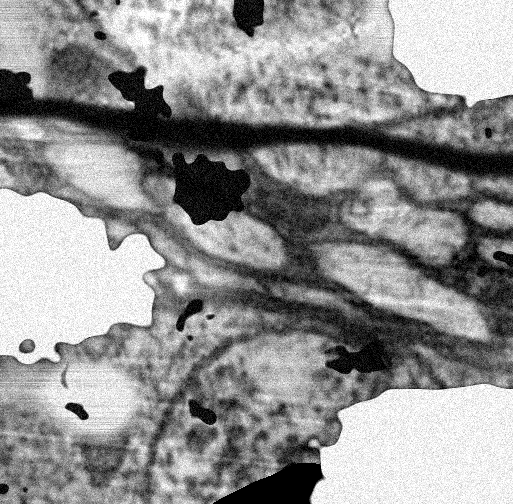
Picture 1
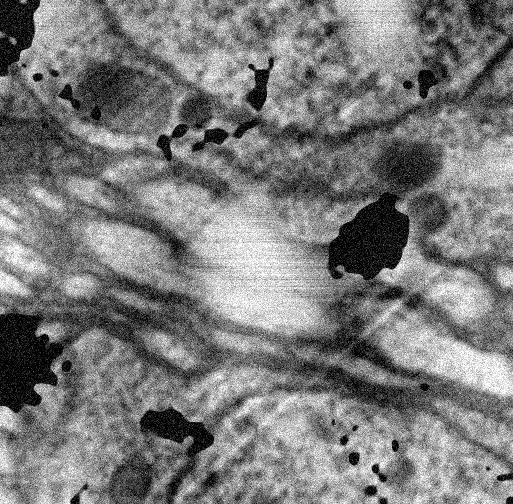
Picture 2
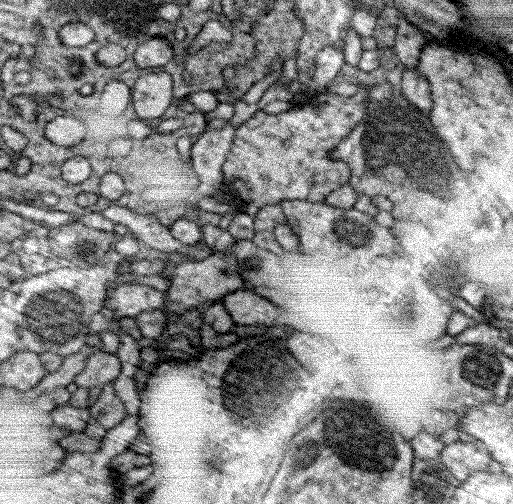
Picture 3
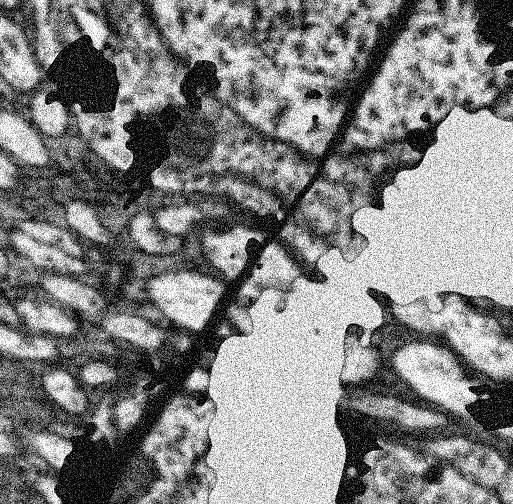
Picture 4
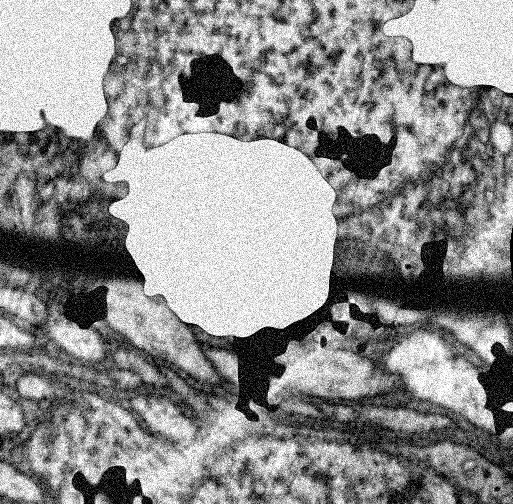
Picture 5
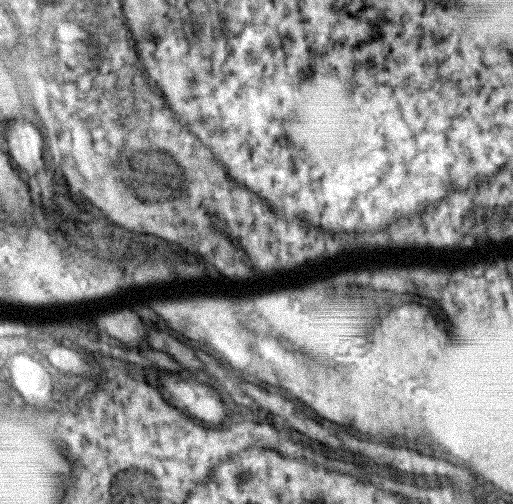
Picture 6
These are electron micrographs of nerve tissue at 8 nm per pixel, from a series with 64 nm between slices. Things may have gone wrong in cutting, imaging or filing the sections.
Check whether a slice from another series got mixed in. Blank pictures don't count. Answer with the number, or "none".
3

